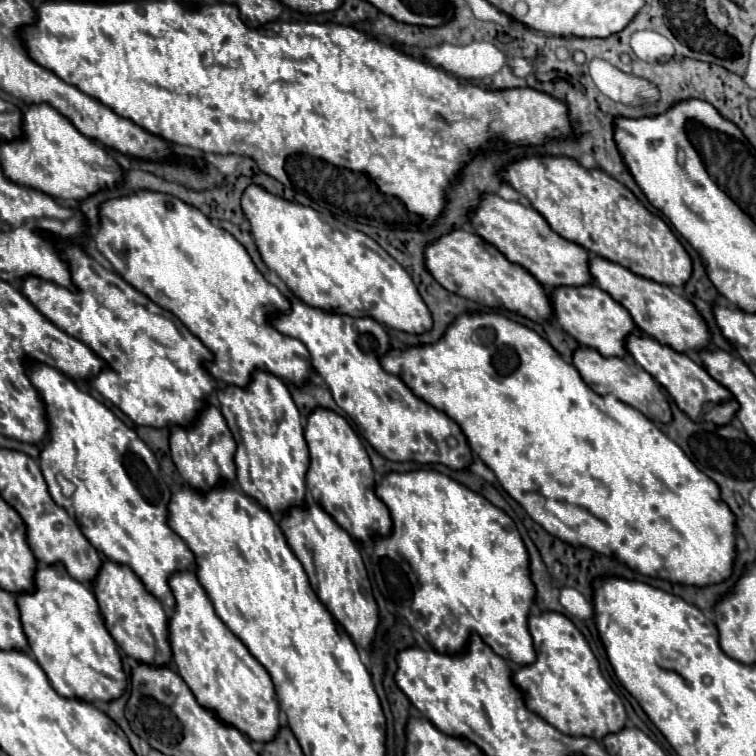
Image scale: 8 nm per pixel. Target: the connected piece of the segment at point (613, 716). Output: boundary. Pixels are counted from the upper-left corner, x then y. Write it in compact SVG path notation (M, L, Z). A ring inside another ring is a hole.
M543 612L541 616L529 618L529 632L533 636L537 660L535 660L535 664L523 666L513 674L515 684L525 692L527 706L535 714L545 718L549 724L553 724L557 730L561 730L563 734L587 736L587 738L595 738L597 742L601 742L607 734L623 730L625 722L627 722L625 706L623 706L621 698L611 690L607 680L603 678L603 674L599 670L599 662L597 662L589 642L585 640L585 636L577 630L577 626L563 614Z

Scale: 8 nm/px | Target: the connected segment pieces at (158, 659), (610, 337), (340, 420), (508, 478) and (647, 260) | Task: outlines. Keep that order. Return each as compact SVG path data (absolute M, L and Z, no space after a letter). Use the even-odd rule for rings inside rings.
M105 560L103 568L93 584L101 616L107 624L107 630L115 638L117 646L131 658L141 664L157 668L173 668L171 662L171 642L167 630L167 612L163 604L145 590L141 580L133 574L131 568Z
M587 284L587 286L579 286L579 288L569 288L569 286L561 286L555 292L551 292L551 302L555 306L555 318L557 322L581 344L593 350L599 350L599 354L603 354L603 358L611 358L611 356L625 356L627 354L627 336L639 332L639 328L635 326L631 314L619 304L615 302L607 292L599 290L599 286L595 284Z
M317 408L307 418L305 440L311 454L307 490L313 500L357 542L371 544L371 534L391 534L391 516L387 514L387 506L383 506L375 494L371 460L347 420L331 410Z
M487 312L487 314L461 314L443 334L443 338L431 346L419 346L419 348L407 348L407 350L391 350L385 358L383 358L383 368L389 374L395 374L397 378L401 378L407 388L411 388L411 392L421 398L423 402L427 402L429 406L433 406L435 410L445 412L451 420L455 420L463 434L469 440L471 450L495 472L497 480L501 482L501 486L507 490L507 494L511 498L515 498L525 512L537 522L541 524L551 536L571 544L571 546L585 546L591 548L599 554L605 556L613 556L619 562L623 562L625 566L629 566L635 572L641 572L645 576L651 578L661 578L667 582L675 582L675 584L683 584L683 586L711 586L711 584L719 584L725 578L731 576L733 572L733 562L737 558L737 548L735 548L735 514L731 512L731 508L721 500L719 494L719 486L707 478L707 474L703 474L689 458L687 454L661 430L657 428L651 420L647 420L639 410L623 404L621 400L613 398L611 402L603 396L596 394L579 376L577 368L567 364L555 350L553 346L543 340L537 332L533 332L531 328L517 324L509 318L505 318L503 314L495 314L495 312Z
M535 156L511 162L501 176L519 194L531 200L533 208L545 216L557 234L583 246L595 256L665 286L681 288L691 278L691 258L673 230L609 174L587 170L569 158Z

